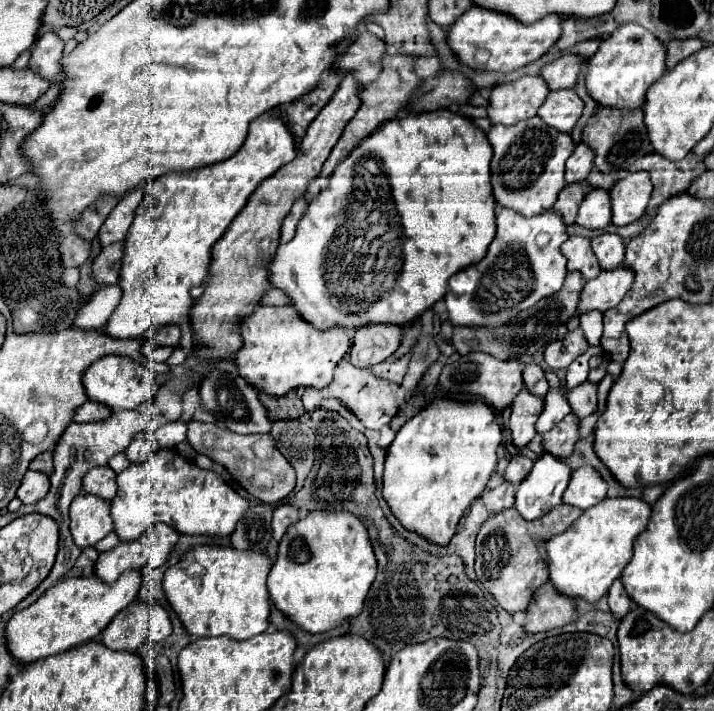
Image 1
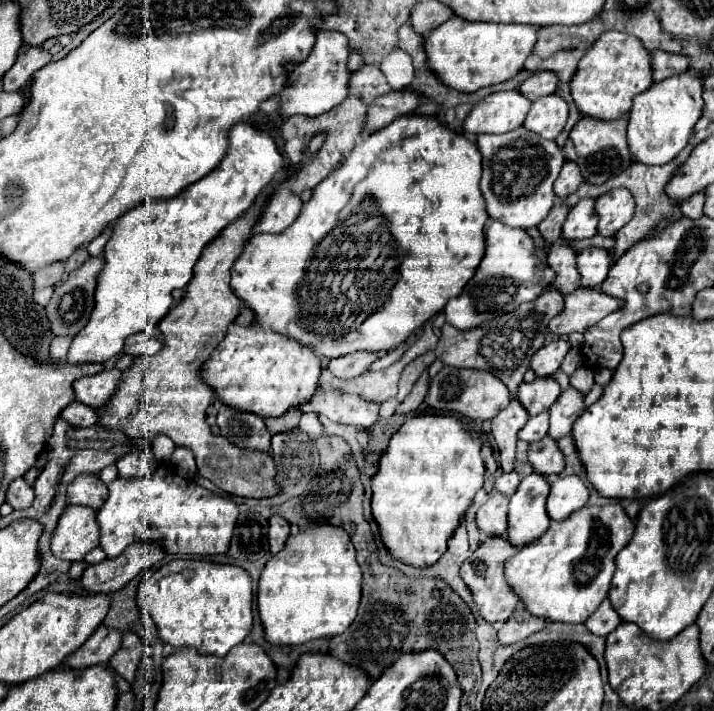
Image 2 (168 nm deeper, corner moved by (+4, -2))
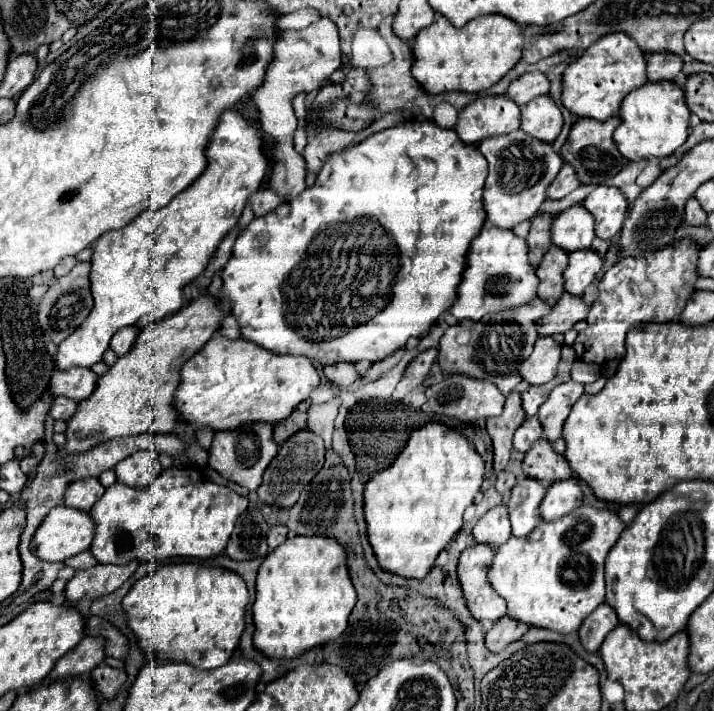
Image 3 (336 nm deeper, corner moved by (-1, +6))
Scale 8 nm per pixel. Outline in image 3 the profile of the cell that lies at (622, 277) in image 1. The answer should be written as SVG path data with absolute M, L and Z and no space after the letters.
M564 293L552 313L548 317L542 317L538 321L538 333L540 335L554 335L554 333L566 333L568 329L574 327L576 321L586 319L590 313L590 305L584 303L584 297L576 297L570 293Z

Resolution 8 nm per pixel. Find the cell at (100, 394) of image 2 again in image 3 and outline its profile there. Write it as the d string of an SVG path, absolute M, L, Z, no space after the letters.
M72 367L66 371L54 371L50 389L54 395L72 397L78 401L84 401L92 395L92 389L96 389L98 375L88 367Z

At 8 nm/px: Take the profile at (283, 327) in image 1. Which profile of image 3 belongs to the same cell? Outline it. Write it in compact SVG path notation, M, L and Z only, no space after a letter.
M214 335L204 345L204 349L192 355L188 363L184 363L180 375L182 381L174 397L174 405L180 411L180 417L192 425L208 425L214 431L236 429L238 425L250 421L268 421L272 425L276 421L284 421L284 417L288 417L288 413L292 413L294 407L308 399L310 391L320 385L320 375L312 359L304 355L278 355L246 339L228 339L222 335Z

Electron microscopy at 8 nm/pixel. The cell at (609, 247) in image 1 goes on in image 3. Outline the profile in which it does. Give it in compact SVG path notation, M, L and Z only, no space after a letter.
M594 249L572 251L568 269L564 271L566 279L564 289L572 295L582 295L600 269L602 269L602 257Z

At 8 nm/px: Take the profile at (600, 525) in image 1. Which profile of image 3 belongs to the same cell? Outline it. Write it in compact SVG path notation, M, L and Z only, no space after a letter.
M582 505L572 513L542 523L528 537L510 537L496 549L496 559L490 569L490 583L508 601L508 615L526 621L532 627L546 627L558 633L574 633L582 621L604 601L604 565L606 555L624 531L624 523L612 509L596 509Z

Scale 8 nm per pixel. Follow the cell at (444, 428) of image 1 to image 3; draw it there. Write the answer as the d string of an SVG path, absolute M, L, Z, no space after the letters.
M442 423L414 429L396 461L366 483L364 515L378 563L392 573L422 579L434 567L438 553L460 531L464 511L482 481L484 461L458 429Z

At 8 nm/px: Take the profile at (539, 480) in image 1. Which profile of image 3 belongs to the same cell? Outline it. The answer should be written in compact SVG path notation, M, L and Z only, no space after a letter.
M532 477L518 479L508 501L508 513L512 521L514 537L528 537L544 519L540 515L540 501L544 499L546 487Z

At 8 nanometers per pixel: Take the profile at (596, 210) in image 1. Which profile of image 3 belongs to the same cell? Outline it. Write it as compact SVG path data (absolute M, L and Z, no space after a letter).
M574 205L556 215L552 223L552 241L566 251L588 249L594 239L594 217L584 205Z

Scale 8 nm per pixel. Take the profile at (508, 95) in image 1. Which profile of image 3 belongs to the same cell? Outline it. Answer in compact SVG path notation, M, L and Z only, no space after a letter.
M484 95L466 105L456 123L456 133L464 143L478 145L492 135L510 133L520 127L520 105L506 95Z

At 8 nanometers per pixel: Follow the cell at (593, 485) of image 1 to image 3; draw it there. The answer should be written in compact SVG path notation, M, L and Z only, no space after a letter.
M576 477L556 481L548 487L546 497L542 499L540 515L544 517L544 521L560 519L560 517L572 513L572 509L578 509L582 505L582 497L584 495L580 489L580 481Z

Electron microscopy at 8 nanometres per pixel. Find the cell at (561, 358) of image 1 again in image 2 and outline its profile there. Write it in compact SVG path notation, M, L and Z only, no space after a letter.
M561 339L551 341L551 343L543 345L535 353L535 357L531 357L531 365L529 367L535 371L537 377L543 377L543 379L551 377L561 367L561 361L565 359L567 351L569 351L569 343L567 341L561 341Z

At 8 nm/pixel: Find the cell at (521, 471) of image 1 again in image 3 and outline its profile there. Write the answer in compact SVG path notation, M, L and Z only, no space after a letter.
M502 471L502 473L498 473L496 475L496 491L500 493L500 495L504 495L504 493L508 493L512 487L516 485L516 475L512 473L512 471Z

